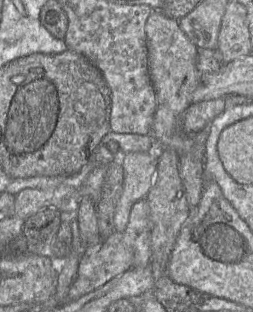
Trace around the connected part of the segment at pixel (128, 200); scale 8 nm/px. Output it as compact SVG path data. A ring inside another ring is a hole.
M157 151L132 152L118 157L123 166L123 190L117 206L114 222L115 230L126 230L132 206L145 199L154 180L157 168Z

